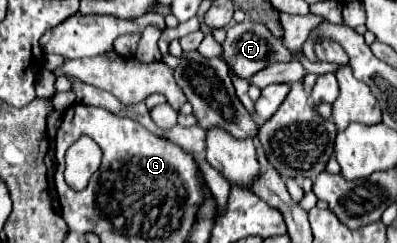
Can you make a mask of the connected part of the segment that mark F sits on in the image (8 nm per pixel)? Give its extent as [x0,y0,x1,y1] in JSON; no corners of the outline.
[221,20,295,80]

